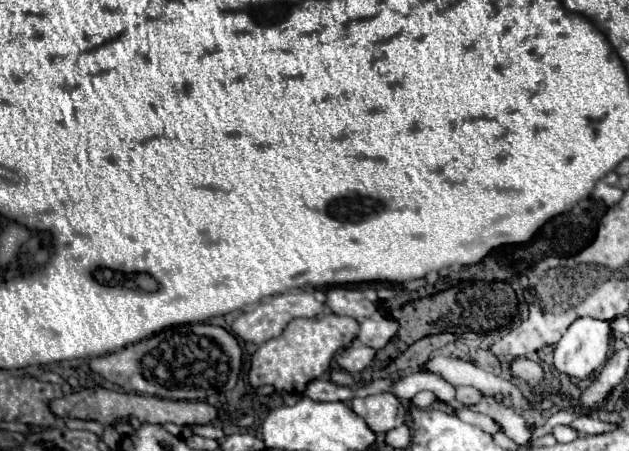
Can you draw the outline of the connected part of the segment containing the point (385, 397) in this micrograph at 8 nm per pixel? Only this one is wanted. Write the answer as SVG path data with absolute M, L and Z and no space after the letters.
M378 393L370 397L352 399L352 409L360 415L374 433L386 433L400 427L406 419L406 409L392 393Z

